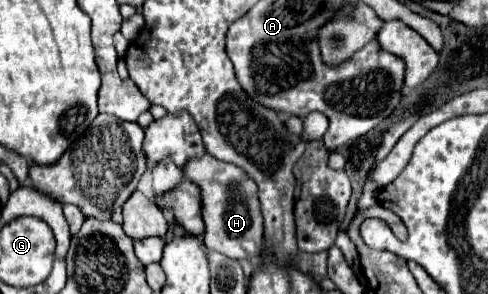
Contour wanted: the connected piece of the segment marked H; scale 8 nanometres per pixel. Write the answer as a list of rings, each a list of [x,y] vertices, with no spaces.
[[[206,154],[202,160],[190,160],[184,168],[184,176],[198,184],[202,196],[200,216],[204,220],[204,244],[210,250],[216,250],[224,256],[234,260],[252,260],[260,254],[260,246],[264,240],[264,226],[258,202],[258,186],[242,168],[216,160],[214,156]]]

